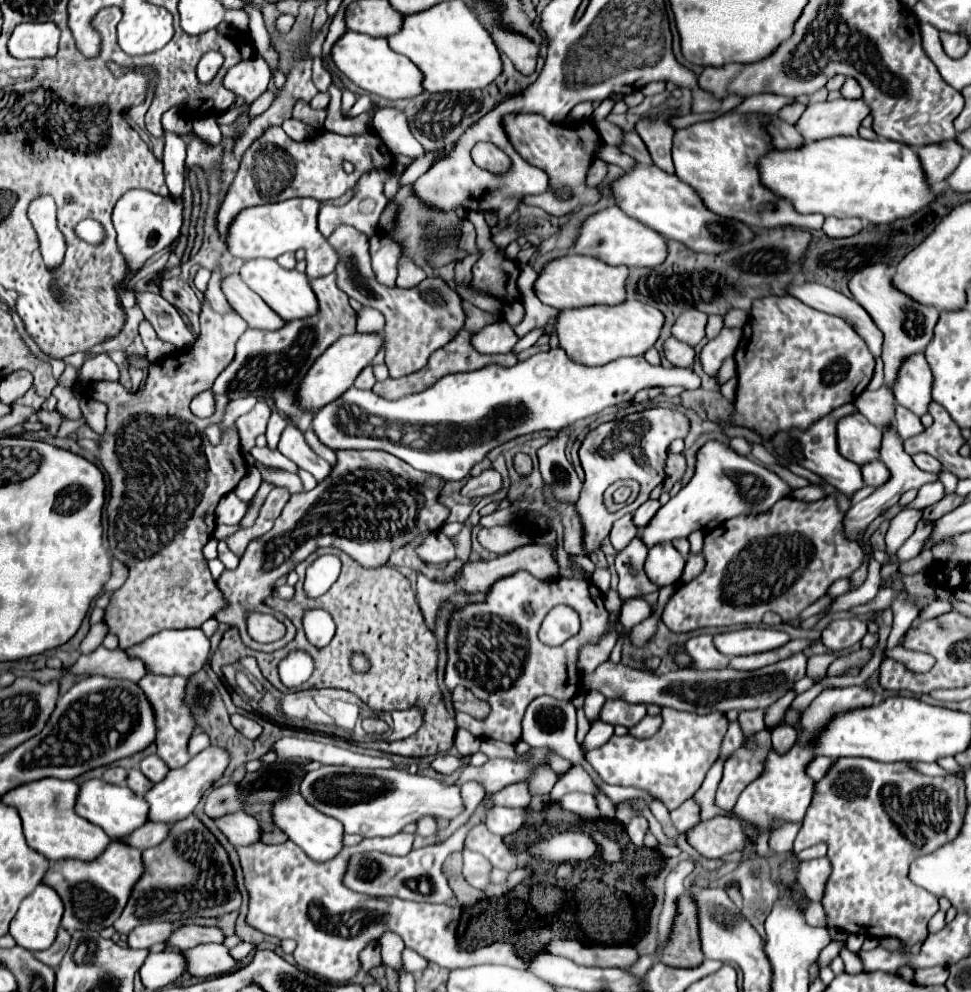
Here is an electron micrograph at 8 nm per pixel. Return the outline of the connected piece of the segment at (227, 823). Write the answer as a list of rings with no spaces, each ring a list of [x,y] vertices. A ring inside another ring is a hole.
[[[229,814],[221,820],[215,820],[215,824],[235,846],[251,846],[261,840],[261,826],[251,814]]]

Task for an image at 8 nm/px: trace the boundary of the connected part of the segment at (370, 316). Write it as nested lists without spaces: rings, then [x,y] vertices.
[[[364,306],[357,312],[356,331],[359,333],[382,334],[385,326],[385,318],[379,316],[373,308]]]

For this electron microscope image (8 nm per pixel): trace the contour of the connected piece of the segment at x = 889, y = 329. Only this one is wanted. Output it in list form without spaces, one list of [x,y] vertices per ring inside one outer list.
[[[875,264],[875,266],[869,266],[861,272],[857,272],[849,282],[849,290],[851,290],[853,298],[869,312],[869,316],[873,318],[873,322],[879,326],[879,330],[885,336],[885,342],[883,342],[885,386],[893,388],[895,380],[897,380],[897,372],[901,370],[903,362],[917,352],[925,352],[927,344],[931,342],[933,328],[939,320],[939,310],[925,308],[921,304],[913,304],[913,300],[909,300],[907,296],[901,296],[901,292],[897,292],[891,286],[891,276],[889,276],[885,264]]]

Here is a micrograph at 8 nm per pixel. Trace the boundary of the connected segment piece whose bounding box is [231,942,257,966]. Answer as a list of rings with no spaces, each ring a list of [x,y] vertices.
[[[241,942],[239,946],[235,946],[233,950],[231,950],[231,956],[239,962],[239,966],[241,964],[245,964],[245,960],[247,960],[247,956],[251,954],[251,952],[255,952],[255,944],[251,944],[251,942]]]

